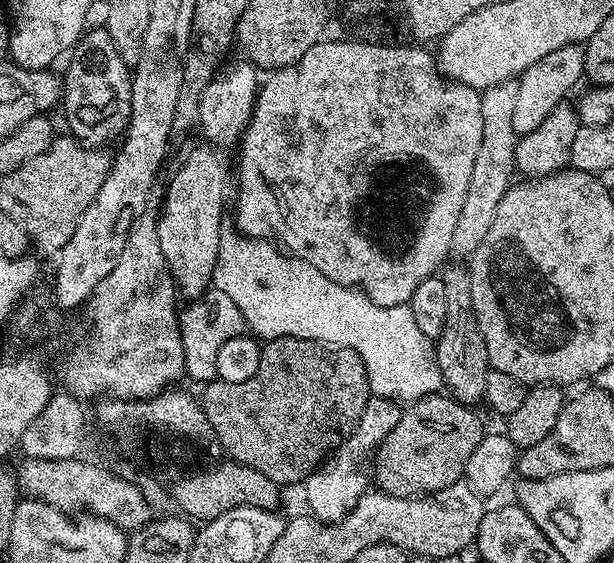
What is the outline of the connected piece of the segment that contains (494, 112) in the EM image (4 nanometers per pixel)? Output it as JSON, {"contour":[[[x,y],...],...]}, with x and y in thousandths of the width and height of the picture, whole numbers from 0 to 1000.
{"contour":[[[836,142],[831,146],[813,146],[809,153],[800,153],[796,160],[787,162],[782,169],[785,178],[785,256],[779,263],[779,279],[772,282],[772,300],[765,311],[765,334],[759,339],[759,357],[752,362],[752,377],[746,377],[746,400],[739,405],[739,426],[736,428],[735,449],[744,451],[744,460],[761,460],[779,440],[779,433],[785,433],[785,425],[792,421],[792,412],[798,412],[798,398],[805,393],[805,377],[811,377],[811,355],[818,355],[818,348],[824,348],[829,330],[836,329],[837,314],[842,307],[840,300],[840,256],[844,240],[837,234],[837,183],[844,179],[844,144]]]}

